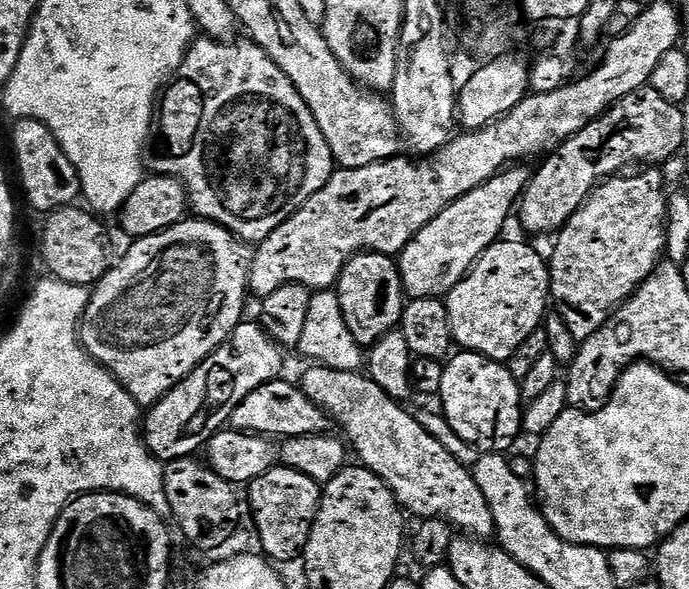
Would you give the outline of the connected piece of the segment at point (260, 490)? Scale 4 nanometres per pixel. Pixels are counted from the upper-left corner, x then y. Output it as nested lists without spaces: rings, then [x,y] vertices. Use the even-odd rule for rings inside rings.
[[[283,466],[272,468],[266,474],[262,474],[258,479],[247,485],[248,500],[246,496],[246,504],[252,507],[252,520],[256,523],[256,536],[260,539],[263,555],[269,561],[276,560],[292,560],[301,555],[306,546],[306,542],[310,538],[310,530],[314,526],[314,518],[318,514],[318,506],[320,505],[321,485],[314,483],[310,478],[306,478],[306,474],[298,474],[298,470],[290,470]]]

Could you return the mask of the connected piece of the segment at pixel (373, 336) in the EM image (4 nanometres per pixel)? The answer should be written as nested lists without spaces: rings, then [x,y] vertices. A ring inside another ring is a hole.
[[[362,252],[352,257],[342,270],[334,290],[342,302],[342,318],[346,318],[346,326],[361,348],[371,349],[386,334],[399,329],[406,293],[400,281],[400,265],[393,257],[383,256],[380,252]]]

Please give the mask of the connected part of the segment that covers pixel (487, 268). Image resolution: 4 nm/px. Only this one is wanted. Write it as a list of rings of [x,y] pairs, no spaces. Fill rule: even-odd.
[[[501,238],[495,244],[491,244],[487,250],[483,252],[476,260],[476,265],[466,274],[466,278],[462,282],[458,282],[458,286],[454,286],[454,290],[449,292],[446,297],[448,305],[448,313],[450,314],[450,330],[452,331],[453,341],[465,352],[477,352],[483,356],[489,356],[491,360],[506,362],[514,354],[514,350],[518,350],[518,346],[522,346],[522,342],[526,342],[526,338],[530,338],[530,334],[534,334],[536,328],[541,327],[546,319],[546,313],[550,308],[550,289],[548,287],[548,265],[545,257],[539,256],[534,249],[528,244],[523,244],[520,240],[507,240]]]

